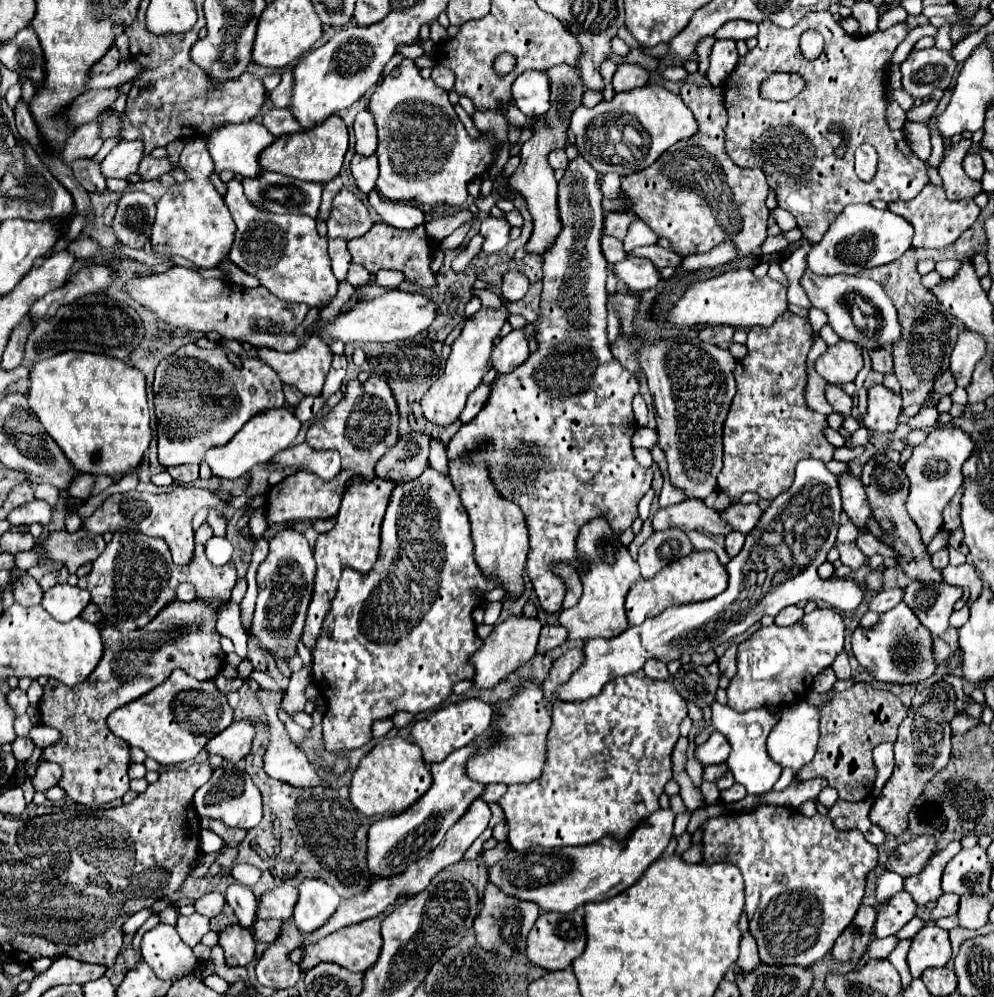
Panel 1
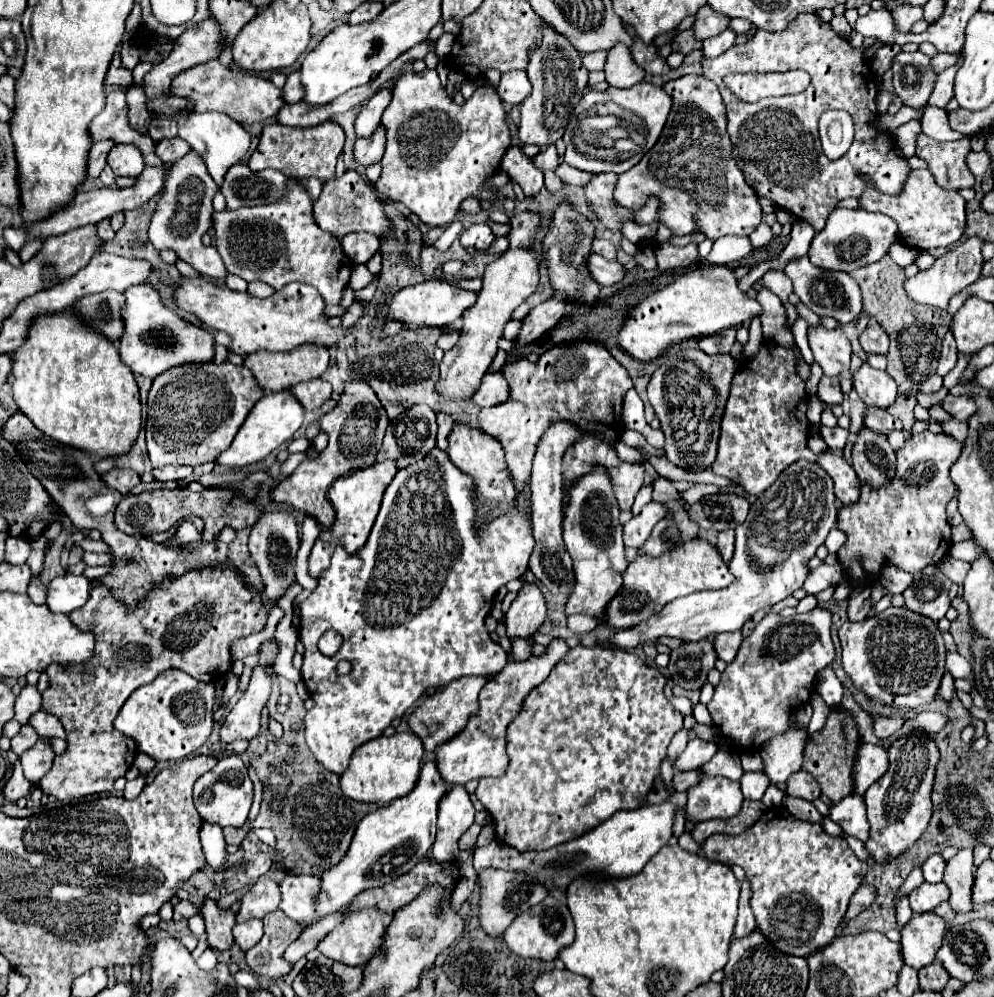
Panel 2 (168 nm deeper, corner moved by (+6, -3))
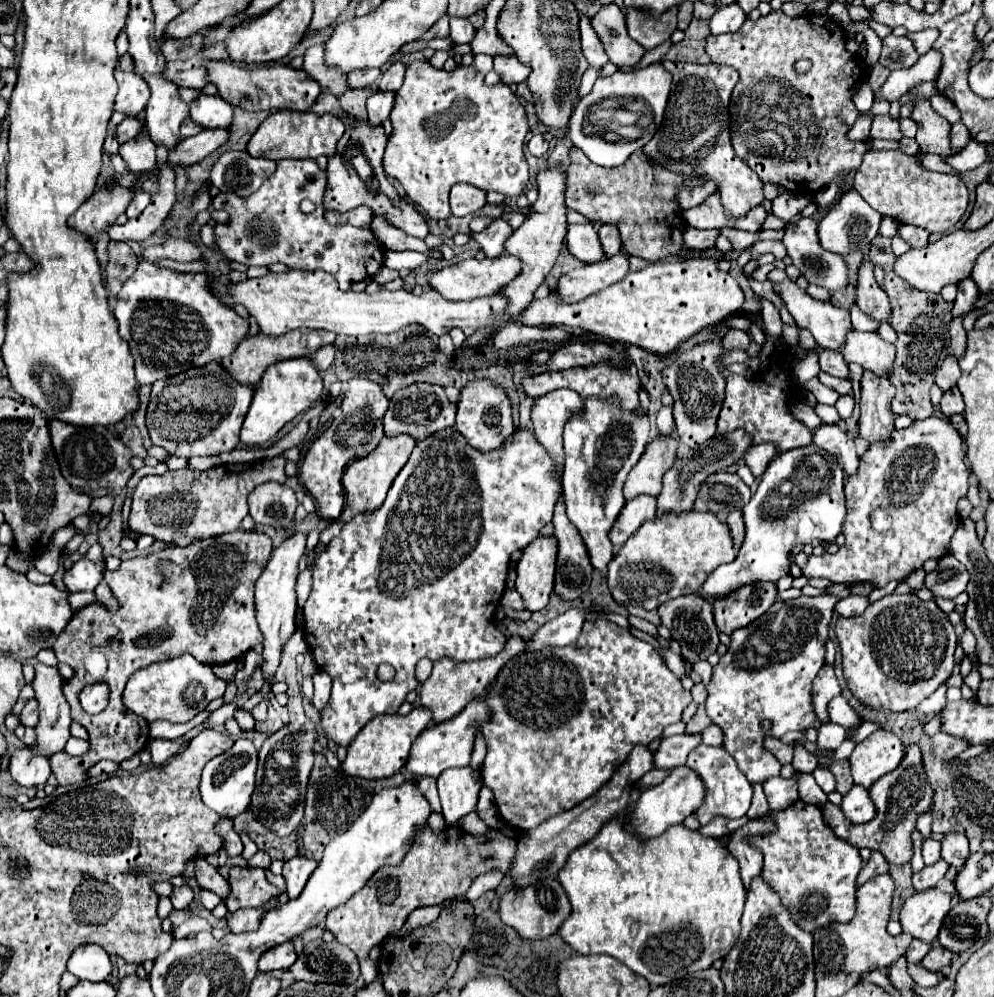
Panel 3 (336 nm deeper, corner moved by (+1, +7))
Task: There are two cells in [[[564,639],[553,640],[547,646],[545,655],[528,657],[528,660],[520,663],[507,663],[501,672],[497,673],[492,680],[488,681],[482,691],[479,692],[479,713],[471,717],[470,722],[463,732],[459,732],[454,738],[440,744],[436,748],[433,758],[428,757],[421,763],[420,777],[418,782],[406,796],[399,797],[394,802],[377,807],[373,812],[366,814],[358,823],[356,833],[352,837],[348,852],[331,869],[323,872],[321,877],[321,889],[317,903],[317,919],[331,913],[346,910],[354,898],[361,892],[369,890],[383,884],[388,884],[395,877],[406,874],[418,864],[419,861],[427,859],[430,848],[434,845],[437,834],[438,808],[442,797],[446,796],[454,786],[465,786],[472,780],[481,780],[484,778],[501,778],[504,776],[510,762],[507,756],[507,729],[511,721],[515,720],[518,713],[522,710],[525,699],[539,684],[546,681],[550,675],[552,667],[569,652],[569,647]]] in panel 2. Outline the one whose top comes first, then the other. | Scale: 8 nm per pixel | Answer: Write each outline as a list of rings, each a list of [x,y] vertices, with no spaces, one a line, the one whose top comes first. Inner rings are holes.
[[[564,639],[553,640],[545,655],[528,657],[520,663],[507,663],[501,672],[488,681],[479,692],[479,713],[471,717],[463,732],[440,744],[433,758],[445,783],[465,786],[472,780],[501,778],[510,762],[507,756],[507,729],[522,710],[525,699],[539,684],[546,681],[552,667],[569,652]]]
[[[428,757],[421,763],[420,777],[418,782],[406,796],[399,797],[394,802],[377,807],[373,812],[366,814],[358,823],[356,833],[352,837],[348,852],[335,864],[331,869],[323,872],[321,877],[321,889],[317,903],[317,919],[331,913],[346,910],[354,898],[358,897],[361,892],[369,890],[383,884],[388,884],[395,877],[406,874],[418,864],[419,861],[427,859],[430,848],[434,845],[437,834],[438,808],[442,797],[450,791],[451,784],[445,783],[442,776],[438,773],[438,767],[434,758]]]

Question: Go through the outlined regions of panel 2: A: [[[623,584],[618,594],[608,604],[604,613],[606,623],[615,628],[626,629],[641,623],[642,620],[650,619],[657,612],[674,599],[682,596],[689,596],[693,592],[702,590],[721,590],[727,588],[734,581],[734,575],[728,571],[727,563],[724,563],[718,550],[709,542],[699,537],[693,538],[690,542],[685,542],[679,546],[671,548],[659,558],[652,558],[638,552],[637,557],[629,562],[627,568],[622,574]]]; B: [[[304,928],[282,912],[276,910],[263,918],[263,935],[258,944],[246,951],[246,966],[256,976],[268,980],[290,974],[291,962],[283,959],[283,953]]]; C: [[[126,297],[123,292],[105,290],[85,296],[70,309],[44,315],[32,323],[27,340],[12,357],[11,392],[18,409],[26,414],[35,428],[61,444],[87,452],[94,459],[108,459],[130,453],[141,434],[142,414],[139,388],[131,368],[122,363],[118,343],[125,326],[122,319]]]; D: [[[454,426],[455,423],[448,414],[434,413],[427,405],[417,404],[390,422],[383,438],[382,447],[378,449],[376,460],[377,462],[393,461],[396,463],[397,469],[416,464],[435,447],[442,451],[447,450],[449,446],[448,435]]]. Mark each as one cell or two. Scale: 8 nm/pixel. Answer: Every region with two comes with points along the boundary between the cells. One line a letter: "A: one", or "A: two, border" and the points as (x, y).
A: one
B: one
C: two, border (68, 309), (90, 330), (104, 335), (111, 342), (117, 344)
D: two, border (437, 413), (436, 430), (435, 446)

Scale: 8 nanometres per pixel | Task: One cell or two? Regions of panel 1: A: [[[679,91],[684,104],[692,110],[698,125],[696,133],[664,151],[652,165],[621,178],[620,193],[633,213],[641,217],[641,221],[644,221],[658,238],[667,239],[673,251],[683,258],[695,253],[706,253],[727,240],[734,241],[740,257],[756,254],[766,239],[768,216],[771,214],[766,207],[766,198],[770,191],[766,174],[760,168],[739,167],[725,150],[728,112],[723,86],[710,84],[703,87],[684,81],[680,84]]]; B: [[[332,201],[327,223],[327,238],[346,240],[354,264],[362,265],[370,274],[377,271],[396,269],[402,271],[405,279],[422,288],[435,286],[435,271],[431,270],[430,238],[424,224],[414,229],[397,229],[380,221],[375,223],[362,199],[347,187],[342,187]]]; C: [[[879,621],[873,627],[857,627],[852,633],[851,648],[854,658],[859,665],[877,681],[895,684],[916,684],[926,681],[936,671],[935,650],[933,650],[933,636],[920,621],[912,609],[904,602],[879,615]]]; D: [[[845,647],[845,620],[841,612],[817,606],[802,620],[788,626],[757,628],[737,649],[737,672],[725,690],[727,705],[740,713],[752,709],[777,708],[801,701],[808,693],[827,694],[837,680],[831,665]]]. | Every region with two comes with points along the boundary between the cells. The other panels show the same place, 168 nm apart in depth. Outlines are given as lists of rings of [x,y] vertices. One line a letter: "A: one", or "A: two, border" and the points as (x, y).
A: one
B: two, border (375, 224), (362, 235), (346, 241)
C: one
D: two, border (830, 668), (828, 667), (823, 670), (812, 681), (811, 691)

